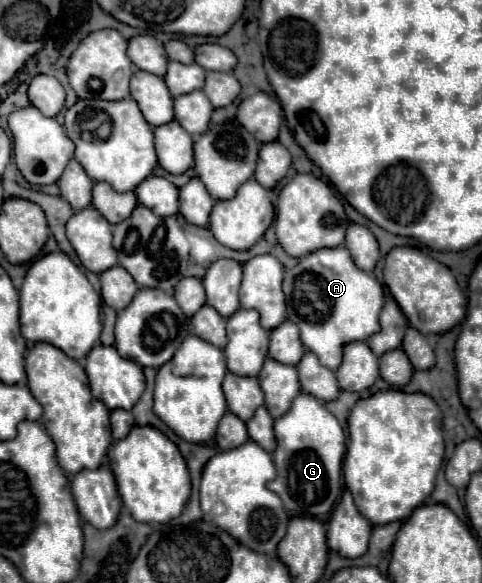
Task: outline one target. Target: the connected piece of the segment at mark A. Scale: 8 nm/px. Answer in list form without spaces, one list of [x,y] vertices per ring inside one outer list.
[[[345,247],[335,249],[319,249],[299,259],[299,263],[285,271],[283,279],[283,293],[287,297],[287,319],[293,321],[301,331],[303,345],[317,353],[319,361],[329,367],[337,369],[341,363],[341,345],[349,341],[365,341],[373,333],[379,331],[379,313],[383,307],[383,287],[375,279],[373,273],[365,273],[353,265],[353,259],[349,257],[349,251]]]

